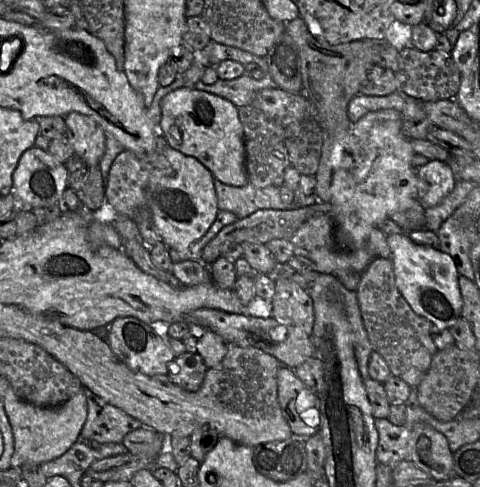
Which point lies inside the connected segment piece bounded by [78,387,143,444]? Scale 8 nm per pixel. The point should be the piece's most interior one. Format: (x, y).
(106, 423)

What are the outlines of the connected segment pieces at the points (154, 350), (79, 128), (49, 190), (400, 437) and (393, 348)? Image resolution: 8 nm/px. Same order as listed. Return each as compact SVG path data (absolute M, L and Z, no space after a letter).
M133 316L117 317L105 330L105 339L114 355L128 368L145 375L167 375L169 362L175 359L171 348L147 323Z
M71 112L64 117L75 155L88 166L98 166L106 149L105 131L91 117Z
M36 146L27 149L20 157L13 172L13 188L19 197L15 197L15 210L31 210L34 207L46 207L57 205L69 187L68 172L65 165L55 159L48 151Z
M387 418L375 419L379 440L376 449L378 464L394 467L401 461L408 460L407 444L411 428L396 426Z
M374 258L362 273L355 292L372 349L386 361L393 376L414 389L438 351L430 335L434 324L417 315L399 292L390 258Z

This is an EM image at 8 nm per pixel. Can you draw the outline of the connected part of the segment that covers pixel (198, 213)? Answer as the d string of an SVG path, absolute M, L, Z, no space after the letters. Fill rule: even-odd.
M167 143L162 155L173 168L173 175L150 177L146 188L146 201L151 221L169 248L187 251L208 232L219 212L214 176L197 159L171 148Z

